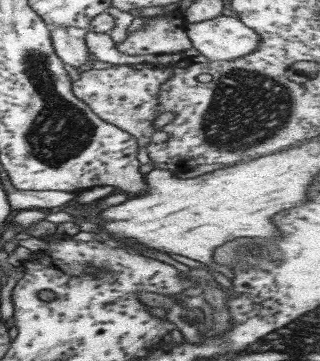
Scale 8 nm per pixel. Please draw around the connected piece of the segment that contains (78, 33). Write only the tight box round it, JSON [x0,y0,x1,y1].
[50,26,91,68]

